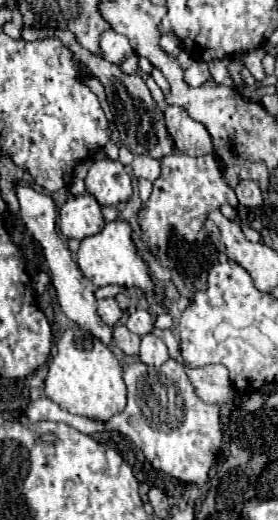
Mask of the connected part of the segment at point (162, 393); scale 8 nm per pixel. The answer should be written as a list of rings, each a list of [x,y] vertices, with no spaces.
[[[167,359],[161,367],[149,367],[141,361],[131,363],[123,371],[123,381],[127,385],[127,407],[123,413],[113,417],[107,423],[71,415],[57,407],[47,397],[39,397],[29,403],[27,417],[31,421],[63,421],[81,433],[95,433],[95,431],[117,431],[131,439],[147,457],[147,461],[183,481],[183,483],[197,483],[205,485],[211,465],[215,463],[215,457],[221,447],[221,421],[219,421],[219,407],[217,405],[205,405],[195,395],[189,377],[185,373],[185,367],[173,359]]]

